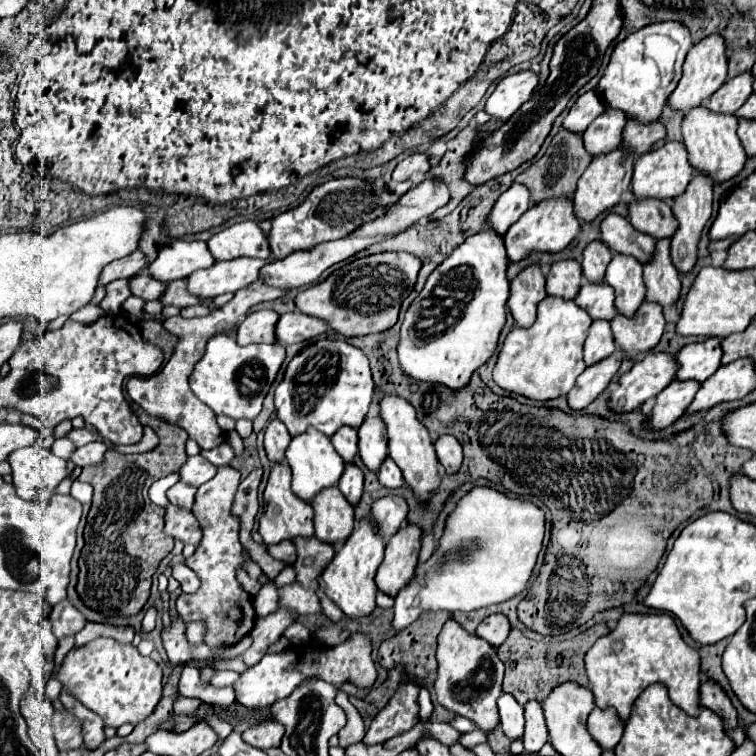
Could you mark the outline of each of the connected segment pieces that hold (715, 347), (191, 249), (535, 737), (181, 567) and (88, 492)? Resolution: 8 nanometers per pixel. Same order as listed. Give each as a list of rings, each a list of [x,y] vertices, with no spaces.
[[[707,338],[703,342],[693,342],[683,346],[677,354],[679,358],[679,380],[705,382],[719,366],[723,358],[723,348],[719,338]]]
[[[173,240],[173,244],[165,246],[159,256],[149,264],[149,274],[157,278],[165,278],[159,282],[171,282],[179,278],[187,278],[191,272],[199,268],[209,268],[215,262],[205,242],[199,240]]]
[[[531,700],[525,704],[525,734],[523,734],[525,750],[539,752],[547,740],[549,740],[549,730],[543,718],[541,704],[537,700]]]
[[[173,564],[173,576],[181,584],[181,590],[185,594],[193,594],[201,586],[199,576],[193,570],[189,570],[189,566],[185,566],[185,564]]]
[[[75,480],[75,482],[73,482],[73,486],[71,486],[71,496],[73,496],[73,498],[77,498],[79,502],[87,504],[87,502],[91,502],[93,488],[91,488],[89,484],[85,484],[85,482],[79,482],[79,480]]]

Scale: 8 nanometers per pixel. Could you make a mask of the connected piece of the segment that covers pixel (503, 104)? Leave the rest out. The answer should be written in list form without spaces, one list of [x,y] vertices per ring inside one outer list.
[[[531,70],[505,76],[503,80],[499,80],[497,88],[487,98],[485,112],[493,118],[507,120],[509,116],[513,116],[519,110],[519,106],[523,102],[529,100],[537,82],[539,82],[539,76]]]

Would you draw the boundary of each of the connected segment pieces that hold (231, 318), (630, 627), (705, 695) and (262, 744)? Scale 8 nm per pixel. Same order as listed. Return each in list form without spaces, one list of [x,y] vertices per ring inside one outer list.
[[[253,282],[251,286],[241,288],[239,292],[235,292],[235,298],[231,302],[227,302],[223,308],[215,308],[209,316],[203,318],[181,318],[181,316],[173,316],[167,318],[163,322],[163,328],[177,336],[177,346],[169,358],[169,362],[155,374],[151,376],[133,376],[127,380],[127,392],[131,396],[131,400],[135,404],[139,404],[147,414],[155,416],[155,418],[164,419],[170,423],[177,424],[179,428],[183,428],[189,438],[193,438],[201,448],[215,448],[219,446],[225,436],[221,432],[221,428],[215,422],[215,414],[209,410],[209,406],[203,406],[203,402],[199,402],[189,388],[189,376],[195,370],[195,364],[199,362],[199,358],[203,358],[207,340],[213,338],[219,332],[229,332],[233,328],[239,326],[239,322],[247,316],[249,308],[253,304],[265,302],[265,300],[275,300],[279,296],[283,296],[285,292],[279,288],[267,288],[261,282]]]
[[[621,614],[617,626],[609,634],[601,636],[591,646],[591,650],[585,654],[585,670],[589,676],[587,686],[595,694],[597,706],[599,708],[613,706],[623,722],[629,718],[631,704],[635,702],[635,698],[653,682],[663,682],[665,686],[669,686],[669,698],[681,710],[685,710],[691,716],[699,714],[699,684],[701,684],[699,654],[697,654],[697,650],[689,648],[683,642],[683,638],[669,614]]]
[[[707,678],[701,684],[701,706],[715,710],[723,718],[727,734],[735,740],[737,746],[741,746],[741,742],[745,740],[745,732],[737,726],[737,710],[733,708],[727,692],[713,678]]]
[[[263,720],[255,726],[249,726],[245,732],[243,732],[243,740],[251,746],[257,746],[261,750],[267,750],[267,748],[273,748],[273,746],[279,746],[281,738],[285,734],[285,728],[283,724],[279,724],[277,720]]]

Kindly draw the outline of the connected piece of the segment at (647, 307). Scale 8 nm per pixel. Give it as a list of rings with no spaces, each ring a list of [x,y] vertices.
[[[643,302],[639,314],[645,314],[645,320],[637,314],[632,318],[627,318],[625,314],[617,314],[611,320],[615,344],[619,344],[621,350],[631,358],[637,358],[637,352],[651,350],[659,342],[665,328],[663,310],[659,304]]]

